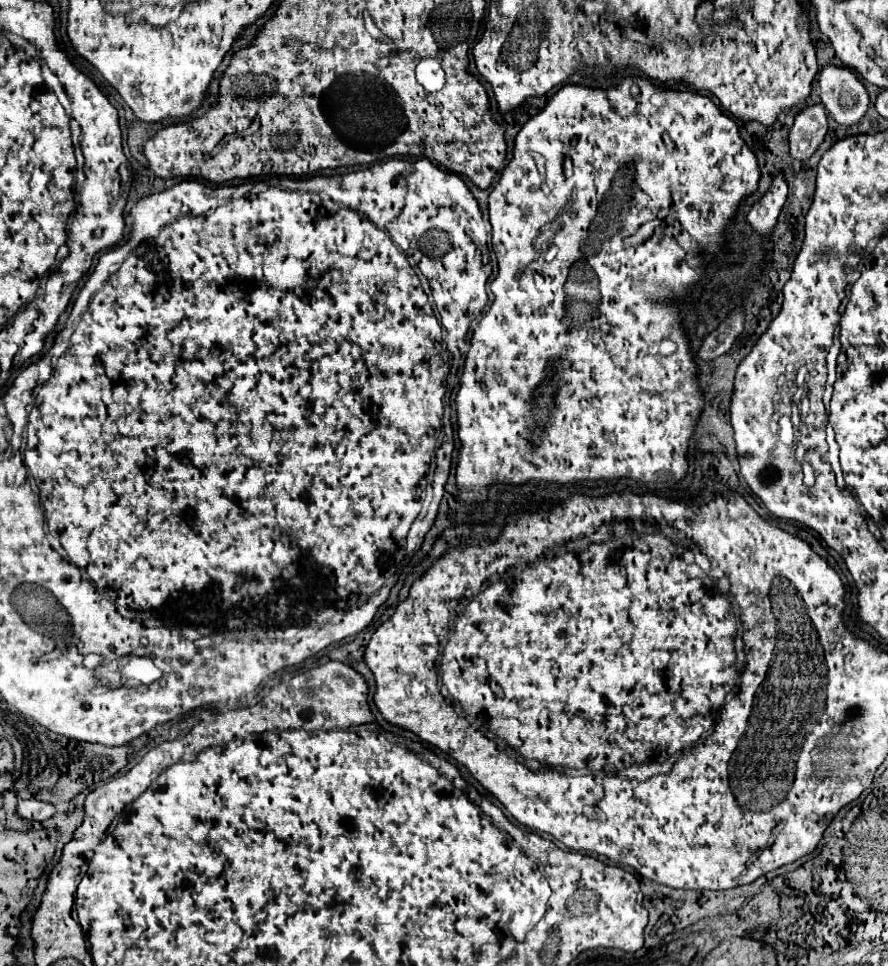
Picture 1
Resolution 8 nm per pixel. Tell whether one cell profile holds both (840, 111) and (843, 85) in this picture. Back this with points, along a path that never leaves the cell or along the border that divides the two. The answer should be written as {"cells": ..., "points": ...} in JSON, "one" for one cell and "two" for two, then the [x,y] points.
{"cells":"one","points":[[834,106]]}

